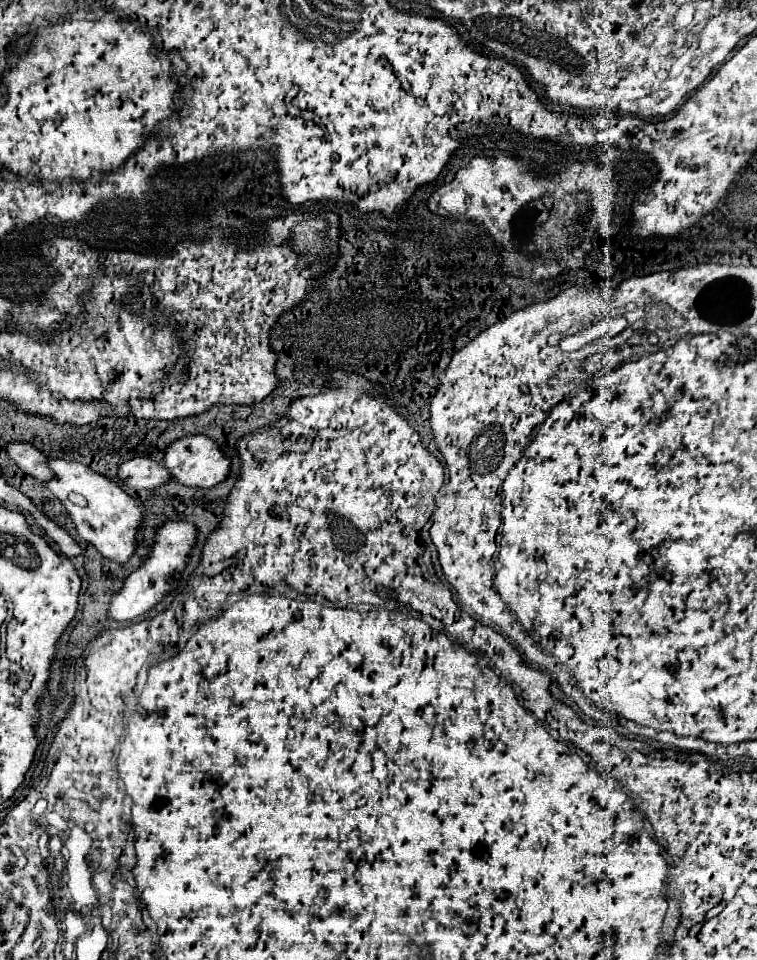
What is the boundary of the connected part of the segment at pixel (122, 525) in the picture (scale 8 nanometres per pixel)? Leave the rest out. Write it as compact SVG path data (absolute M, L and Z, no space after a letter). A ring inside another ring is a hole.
M50 460L50 468L56 472L56 480L46 482L44 486L50 488L66 506L66 510L70 512L78 534L96 546L96 550L118 562L118 564L126 564L128 558L136 552L136 544L138 544L138 530L142 528L142 520L144 520L144 506L142 500L124 492L116 482L112 482L110 478L90 470L88 466L82 466L78 462L66 462L66 460ZM70 494L80 494L88 506L78 506L70 500Z

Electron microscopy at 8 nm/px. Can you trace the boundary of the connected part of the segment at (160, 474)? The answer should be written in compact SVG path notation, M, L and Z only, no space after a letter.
M132 458L124 462L118 470L120 480L134 490L142 488L158 488L172 480L172 474L166 470L164 462L156 462L152 458Z

